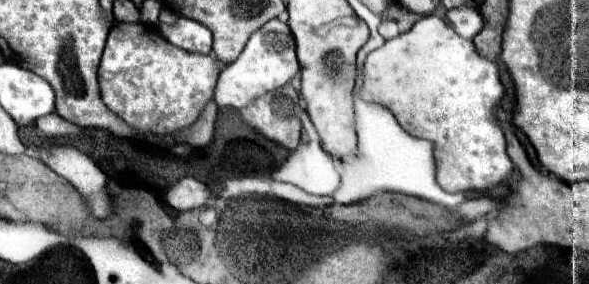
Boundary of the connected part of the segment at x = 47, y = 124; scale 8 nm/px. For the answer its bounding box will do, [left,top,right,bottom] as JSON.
[36,112,80,138]

